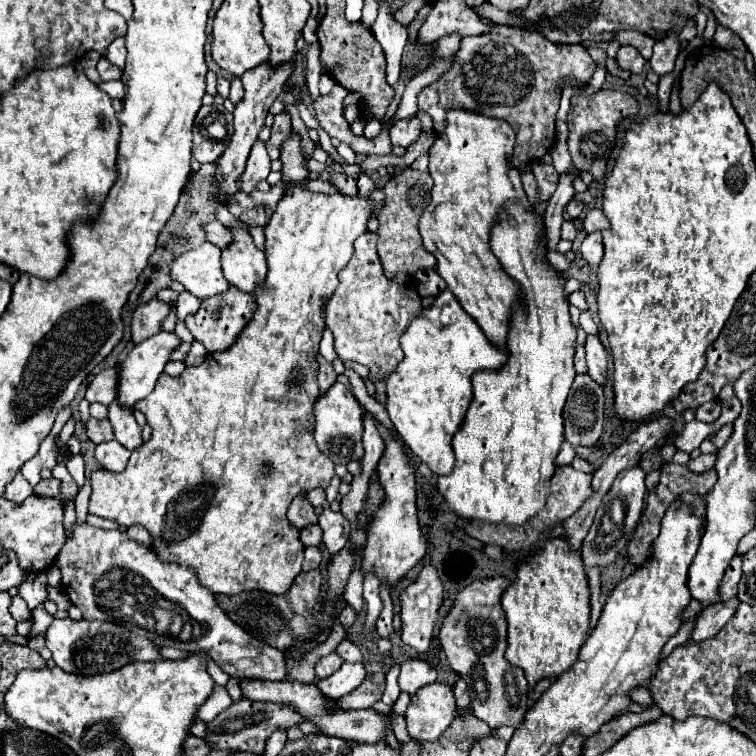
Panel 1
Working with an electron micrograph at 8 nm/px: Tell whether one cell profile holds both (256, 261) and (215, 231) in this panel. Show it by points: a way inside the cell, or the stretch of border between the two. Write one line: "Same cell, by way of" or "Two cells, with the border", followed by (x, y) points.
Two cells, with the border (222, 249), (226, 248), (226, 246), (229, 244), (229, 241), (231, 241), (232, 239), (231, 232), (228, 230), (227, 226)

